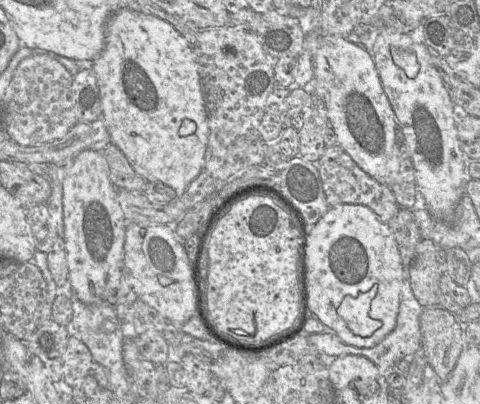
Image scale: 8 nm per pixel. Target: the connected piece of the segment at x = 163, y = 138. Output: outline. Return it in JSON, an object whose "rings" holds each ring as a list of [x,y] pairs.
{"rings":[[[123,9],[114,13],[107,21],[105,27],[105,47],[93,60],[91,68],[95,74],[100,101],[102,106],[102,119],[108,130],[110,141],[118,147],[127,158],[135,172],[149,182],[161,182],[176,192],[176,197],[183,194],[189,184],[204,170],[205,153],[209,139],[208,115],[205,100],[201,89],[200,76],[195,62],[195,54],[186,39],[167,21],[151,14]]]}

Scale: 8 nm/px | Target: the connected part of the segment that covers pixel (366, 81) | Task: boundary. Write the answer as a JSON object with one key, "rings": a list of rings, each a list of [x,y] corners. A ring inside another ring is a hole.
{"rings":[[[329,36],[317,37],[313,62],[315,94],[324,103],[330,126],[336,133],[339,145],[364,172],[378,182],[389,185],[396,178],[400,168],[396,143],[399,127],[390,100],[388,101],[387,94],[384,93],[373,57],[361,43],[351,43],[346,36]]]}

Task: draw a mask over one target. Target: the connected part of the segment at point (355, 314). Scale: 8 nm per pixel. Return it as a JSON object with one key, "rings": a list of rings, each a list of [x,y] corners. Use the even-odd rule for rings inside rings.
{"rings":[[[361,204],[331,207],[310,228],[308,317],[316,317],[347,345],[377,345],[396,326],[404,282],[404,267],[392,229]]]}

